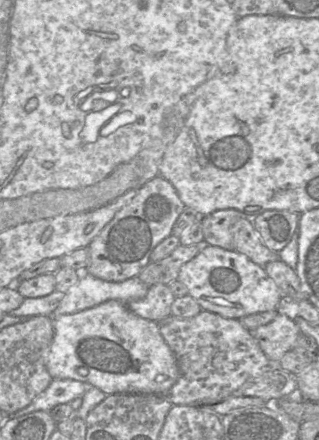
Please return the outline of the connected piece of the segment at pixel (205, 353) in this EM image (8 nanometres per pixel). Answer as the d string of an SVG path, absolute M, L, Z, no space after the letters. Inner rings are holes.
M202 310L193 318L177 318L172 315L158 322L159 330L173 351L180 376L166 396L173 405L207 406L215 404L242 387L250 379L255 379L270 371L270 360L258 341L238 319L224 318L219 314Z

